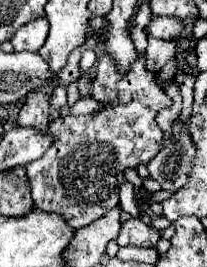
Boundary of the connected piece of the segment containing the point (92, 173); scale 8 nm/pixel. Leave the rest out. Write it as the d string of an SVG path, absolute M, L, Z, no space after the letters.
M140 55L134 61L130 73L118 75L118 69L110 61L110 57L100 57L96 77L92 81L92 95L96 95L96 99L102 101L104 107L98 113L78 117L68 115L50 123L50 149L38 161L32 161L32 165L26 165L36 209L58 213L72 229L86 227L118 205L120 187L122 183L126 183L126 169L138 169L138 165L148 165L156 157L162 143L162 129L156 123L156 113L164 107L170 107L172 99L156 85L156 73L144 69L144 61L144 55Z

